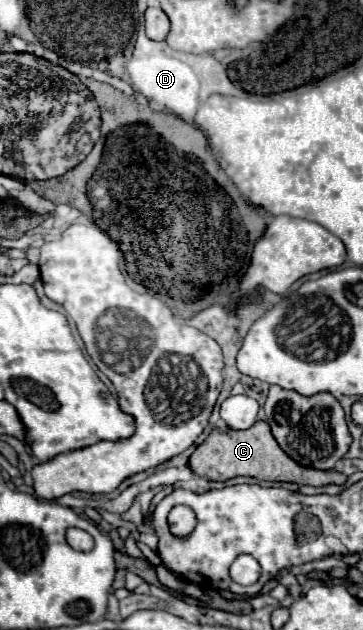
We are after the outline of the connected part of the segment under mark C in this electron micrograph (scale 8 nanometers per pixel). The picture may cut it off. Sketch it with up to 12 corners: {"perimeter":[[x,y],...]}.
{"perimeter":[[265,421],[225,429],[189,465],[211,481],[245,475],[321,487],[343,485],[335,469],[301,467]]}

